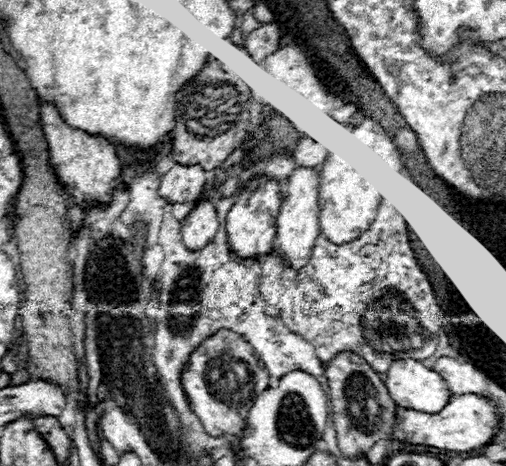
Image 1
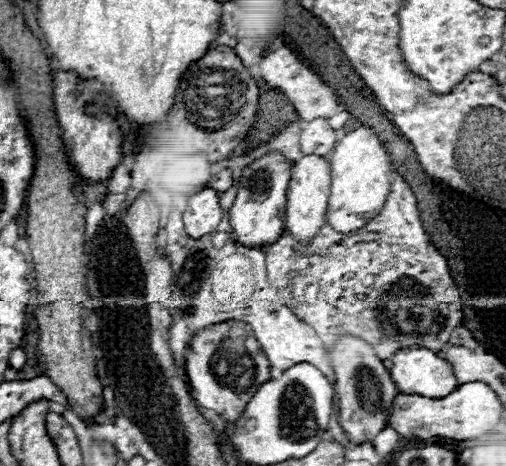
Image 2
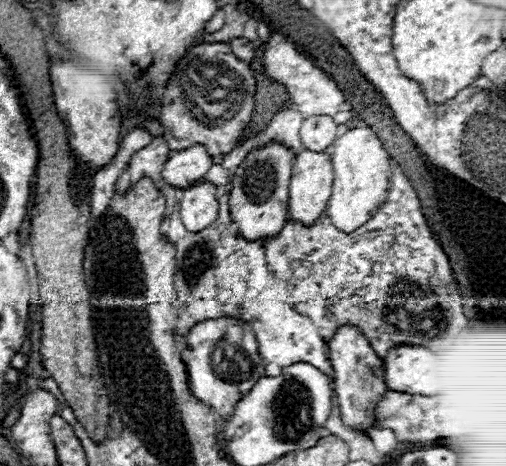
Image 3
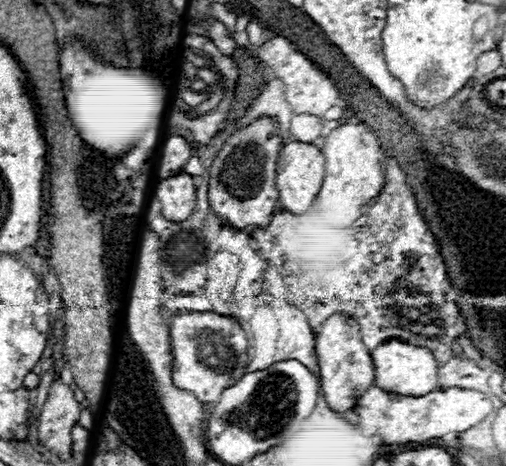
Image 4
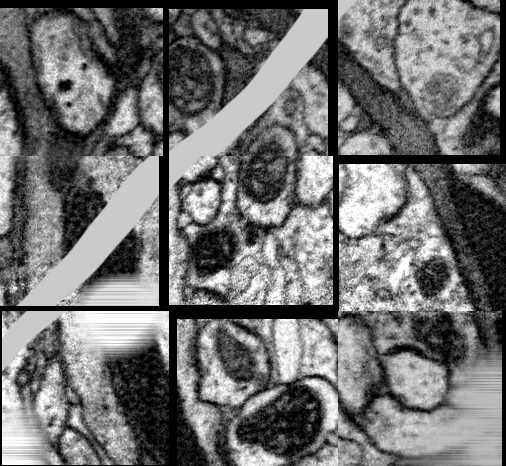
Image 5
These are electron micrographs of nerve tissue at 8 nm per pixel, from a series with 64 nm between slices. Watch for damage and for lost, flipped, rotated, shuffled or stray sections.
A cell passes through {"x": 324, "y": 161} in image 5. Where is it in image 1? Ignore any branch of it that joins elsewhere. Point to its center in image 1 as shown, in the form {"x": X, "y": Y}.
{"x": 297, "y": 227}

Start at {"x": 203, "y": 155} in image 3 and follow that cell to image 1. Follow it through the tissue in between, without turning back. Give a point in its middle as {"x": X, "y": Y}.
{"x": 181, "y": 184}

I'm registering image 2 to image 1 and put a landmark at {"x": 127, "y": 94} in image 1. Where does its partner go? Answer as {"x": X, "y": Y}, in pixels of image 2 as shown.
{"x": 135, "y": 85}

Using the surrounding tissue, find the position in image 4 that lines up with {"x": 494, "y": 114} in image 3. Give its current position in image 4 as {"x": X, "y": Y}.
{"x": 488, "y": 113}

